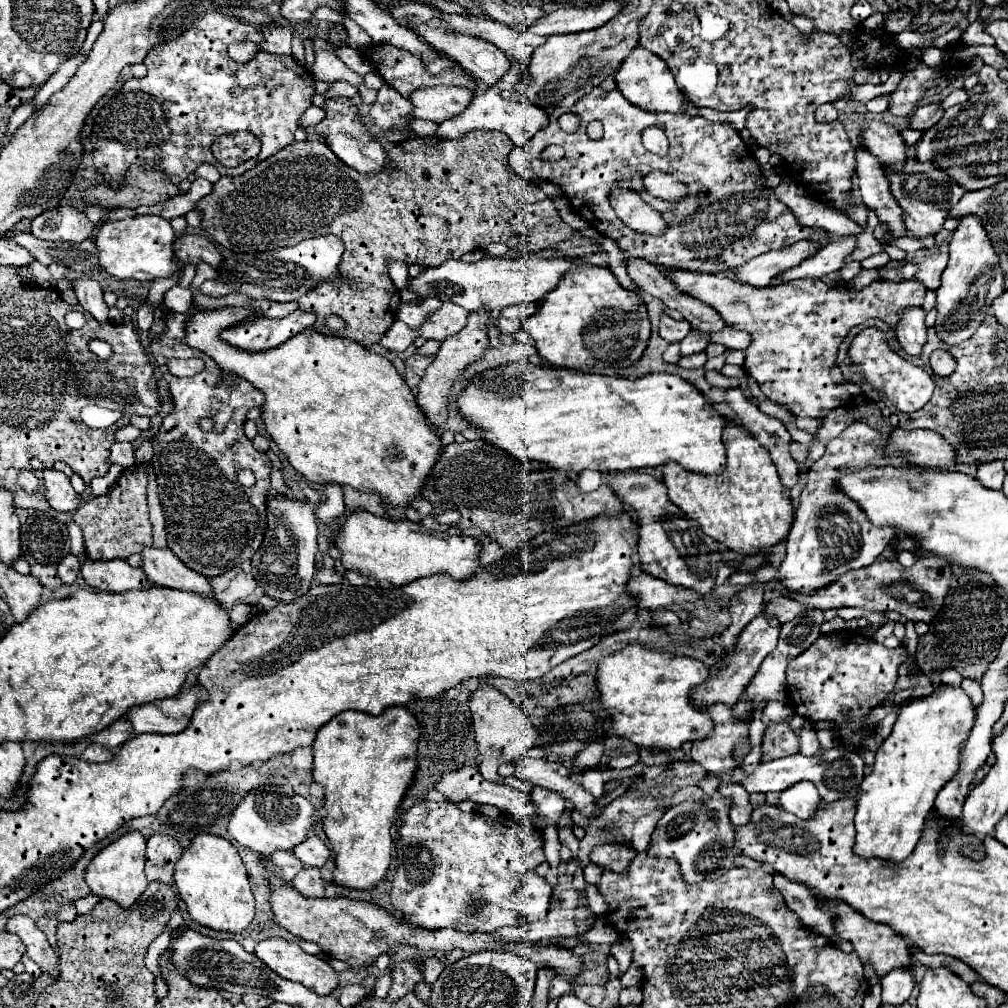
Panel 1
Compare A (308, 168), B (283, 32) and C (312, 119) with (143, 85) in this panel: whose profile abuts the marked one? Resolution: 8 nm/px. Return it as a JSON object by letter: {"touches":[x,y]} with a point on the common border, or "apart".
{"A":{"touches":[243,173]},"B":{"touches":[275,53]},"C":{"touches":[303,113]}}

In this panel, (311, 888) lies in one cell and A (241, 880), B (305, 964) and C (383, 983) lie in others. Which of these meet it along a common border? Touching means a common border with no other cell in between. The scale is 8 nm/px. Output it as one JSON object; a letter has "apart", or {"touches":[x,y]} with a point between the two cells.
{"A":"apart","B":"apart","C":"apart"}

